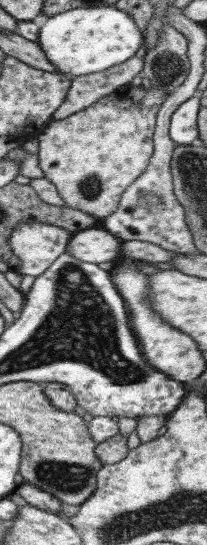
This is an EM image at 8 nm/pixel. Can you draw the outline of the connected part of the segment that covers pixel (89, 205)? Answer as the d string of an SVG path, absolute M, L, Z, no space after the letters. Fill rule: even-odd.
M125 84L101 97L101 100L94 105L63 119L51 119L48 122L38 135L37 161L39 161L39 169L56 187L65 206L82 210L98 221L115 211L125 188L129 187L147 167L154 148L152 139L157 110L168 95L169 93L155 87L143 89L140 86L135 89L133 85Z

